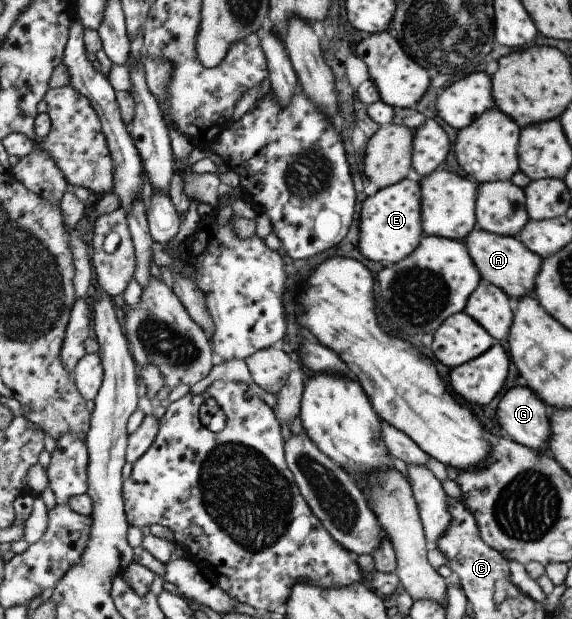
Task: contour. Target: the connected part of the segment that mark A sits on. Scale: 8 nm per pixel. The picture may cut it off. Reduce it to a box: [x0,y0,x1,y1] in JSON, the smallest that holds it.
[463,230,542,301]

